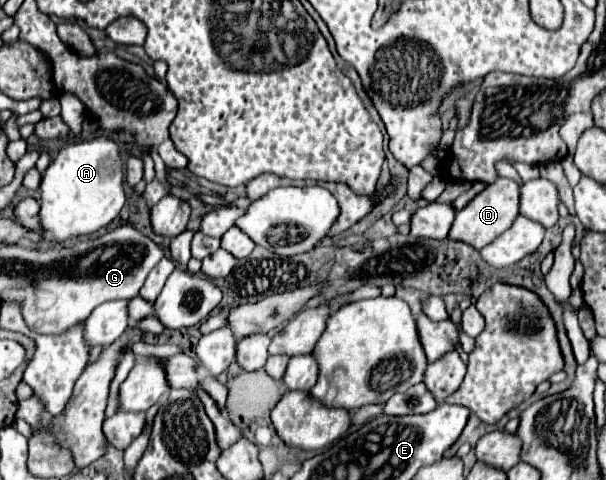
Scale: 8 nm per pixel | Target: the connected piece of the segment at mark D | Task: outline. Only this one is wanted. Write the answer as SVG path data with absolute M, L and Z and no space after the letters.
M498 178L494 184L486 186L464 210L456 212L456 220L450 230L450 238L468 242L476 250L482 250L486 244L494 242L506 228L512 226L516 216L520 214L520 184L510 178Z

